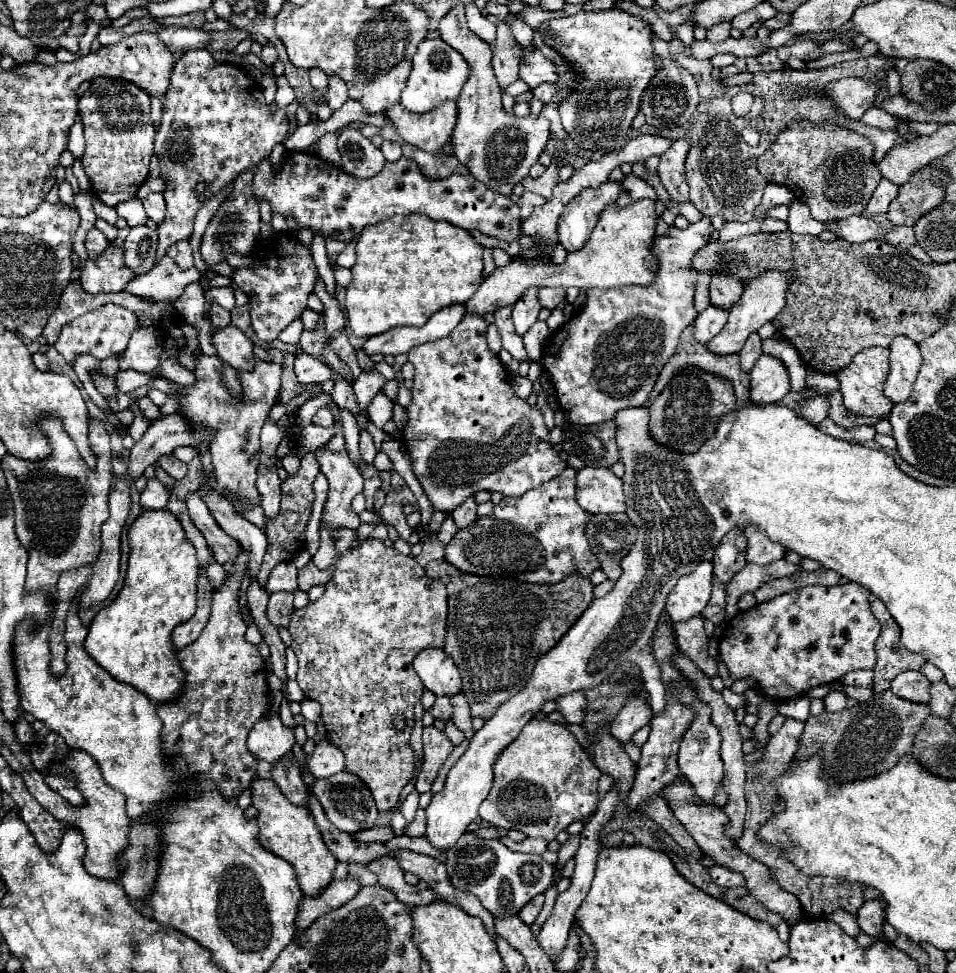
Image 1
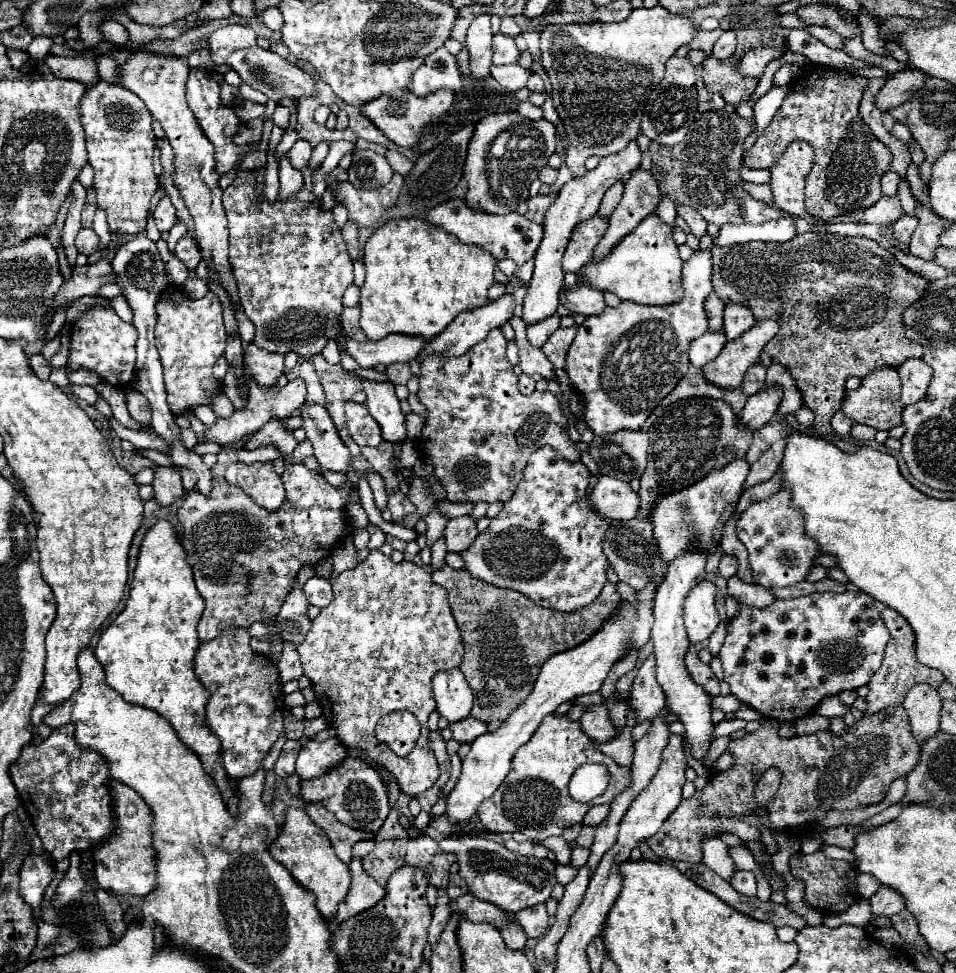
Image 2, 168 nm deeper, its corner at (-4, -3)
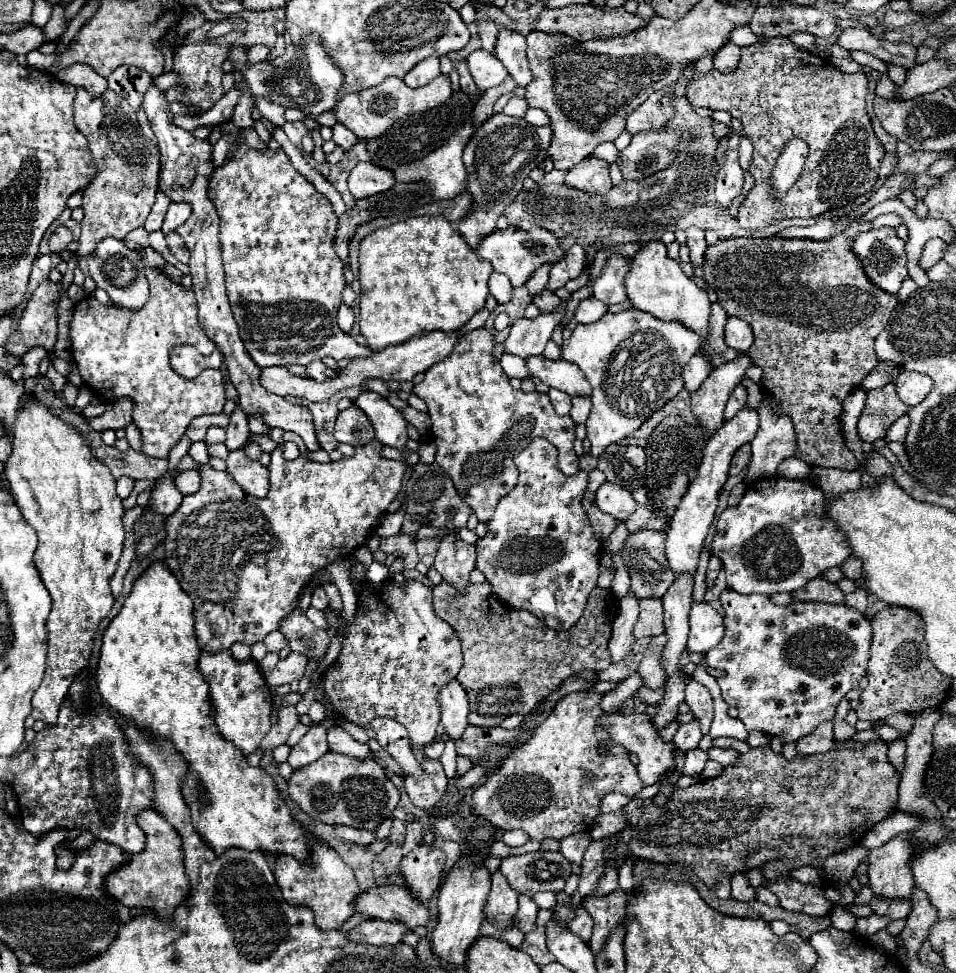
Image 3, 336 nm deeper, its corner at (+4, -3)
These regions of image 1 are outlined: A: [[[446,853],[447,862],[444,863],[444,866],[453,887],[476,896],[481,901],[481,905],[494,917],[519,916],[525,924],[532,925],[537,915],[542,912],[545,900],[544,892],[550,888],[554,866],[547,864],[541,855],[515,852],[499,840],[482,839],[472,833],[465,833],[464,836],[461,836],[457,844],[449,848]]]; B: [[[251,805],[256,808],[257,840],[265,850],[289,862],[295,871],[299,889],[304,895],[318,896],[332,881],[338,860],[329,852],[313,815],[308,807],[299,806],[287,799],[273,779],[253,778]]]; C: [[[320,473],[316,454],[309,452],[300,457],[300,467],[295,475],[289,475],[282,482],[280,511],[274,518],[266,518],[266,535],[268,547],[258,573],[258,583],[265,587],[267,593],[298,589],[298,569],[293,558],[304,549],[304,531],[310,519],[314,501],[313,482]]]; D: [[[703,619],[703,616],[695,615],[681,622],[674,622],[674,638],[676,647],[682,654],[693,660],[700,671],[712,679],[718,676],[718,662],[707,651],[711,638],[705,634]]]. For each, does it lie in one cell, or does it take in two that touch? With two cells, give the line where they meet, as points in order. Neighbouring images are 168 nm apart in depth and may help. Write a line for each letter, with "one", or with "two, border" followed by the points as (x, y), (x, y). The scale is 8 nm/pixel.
A: two, border (543, 895), (535, 895), (518, 912), (518, 915)
B: one
C: two, border (292, 559), (285, 559), (280, 562), (268, 574), (265, 586)
D: one

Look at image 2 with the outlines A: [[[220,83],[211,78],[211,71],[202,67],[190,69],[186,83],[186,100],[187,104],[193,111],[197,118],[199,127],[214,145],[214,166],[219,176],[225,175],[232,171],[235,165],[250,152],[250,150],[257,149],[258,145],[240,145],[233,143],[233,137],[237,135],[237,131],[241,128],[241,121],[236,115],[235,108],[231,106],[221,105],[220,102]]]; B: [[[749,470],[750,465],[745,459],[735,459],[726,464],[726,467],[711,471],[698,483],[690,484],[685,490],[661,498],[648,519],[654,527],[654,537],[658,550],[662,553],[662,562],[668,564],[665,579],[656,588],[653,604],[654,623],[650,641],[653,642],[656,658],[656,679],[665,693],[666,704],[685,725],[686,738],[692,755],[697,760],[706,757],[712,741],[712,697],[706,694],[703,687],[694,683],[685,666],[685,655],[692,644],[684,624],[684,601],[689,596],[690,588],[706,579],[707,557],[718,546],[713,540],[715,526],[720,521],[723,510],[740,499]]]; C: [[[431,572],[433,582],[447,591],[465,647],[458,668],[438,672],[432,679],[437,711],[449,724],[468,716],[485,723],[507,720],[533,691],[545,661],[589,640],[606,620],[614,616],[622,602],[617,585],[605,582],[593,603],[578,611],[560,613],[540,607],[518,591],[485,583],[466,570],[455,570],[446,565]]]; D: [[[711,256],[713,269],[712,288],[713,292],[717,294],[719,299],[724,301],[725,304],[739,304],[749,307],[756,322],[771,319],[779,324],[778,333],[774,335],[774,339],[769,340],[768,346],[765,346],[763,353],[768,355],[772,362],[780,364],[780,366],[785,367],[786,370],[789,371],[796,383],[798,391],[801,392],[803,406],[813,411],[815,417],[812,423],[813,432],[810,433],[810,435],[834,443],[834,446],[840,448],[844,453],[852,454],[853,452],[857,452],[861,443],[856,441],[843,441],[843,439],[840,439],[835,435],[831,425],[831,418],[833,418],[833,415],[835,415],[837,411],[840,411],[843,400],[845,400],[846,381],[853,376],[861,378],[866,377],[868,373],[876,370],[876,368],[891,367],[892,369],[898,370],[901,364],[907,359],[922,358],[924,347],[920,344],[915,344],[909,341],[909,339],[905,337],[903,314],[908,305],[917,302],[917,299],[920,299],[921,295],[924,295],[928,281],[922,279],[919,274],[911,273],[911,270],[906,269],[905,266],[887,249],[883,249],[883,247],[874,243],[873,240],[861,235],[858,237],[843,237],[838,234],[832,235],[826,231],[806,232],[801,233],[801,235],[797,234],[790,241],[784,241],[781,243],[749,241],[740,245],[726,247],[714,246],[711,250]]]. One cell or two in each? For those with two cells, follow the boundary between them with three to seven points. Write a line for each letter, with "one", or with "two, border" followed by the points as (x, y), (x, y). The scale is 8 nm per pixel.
A: one
B: two, border (707, 555), (701, 549), (685, 549), (668, 564)
C: two, border (458, 667), (472, 691), (473, 704), (470, 715)
D: one

